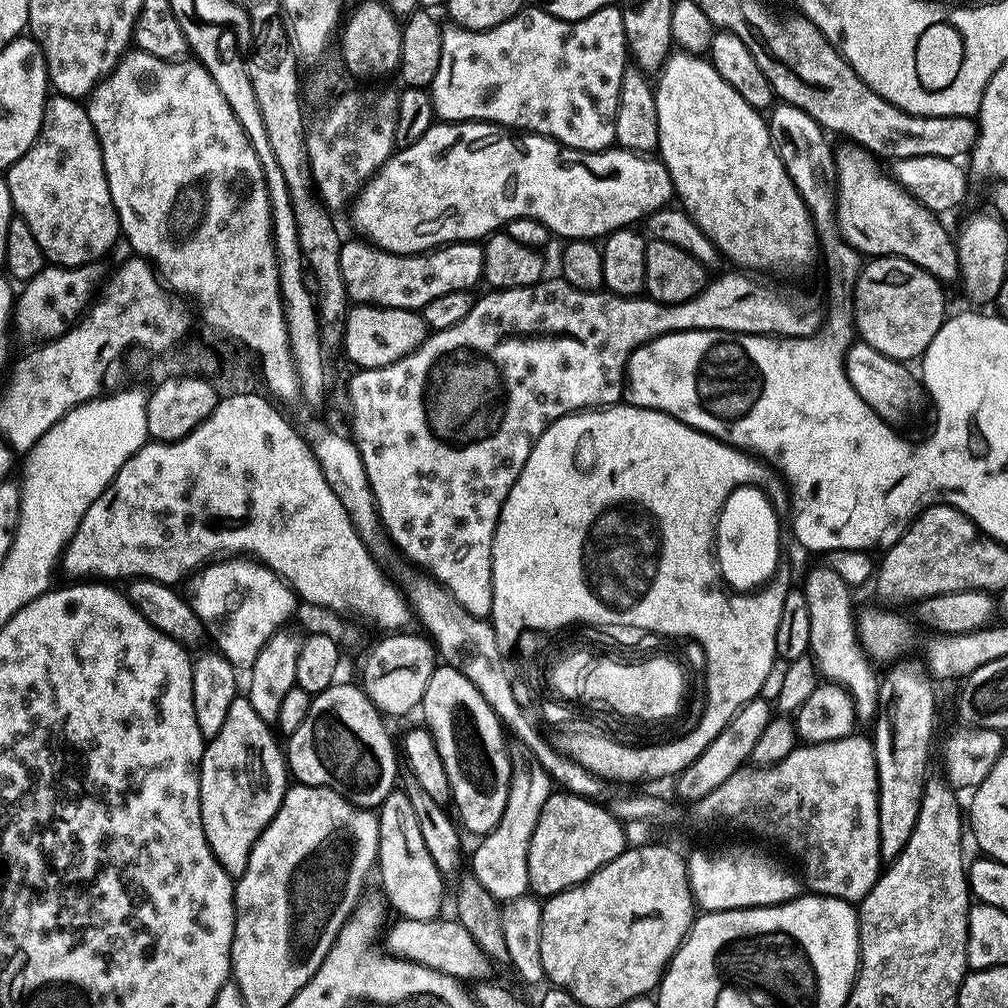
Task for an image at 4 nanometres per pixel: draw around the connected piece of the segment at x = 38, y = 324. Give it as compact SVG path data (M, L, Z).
M99 263L83 264L81 268L45 266L38 274L34 274L34 278L26 281L21 292L19 289L14 304L15 327L20 327L28 336L41 336L41 341L44 342L61 336L80 318L97 291L101 279L100 267Z

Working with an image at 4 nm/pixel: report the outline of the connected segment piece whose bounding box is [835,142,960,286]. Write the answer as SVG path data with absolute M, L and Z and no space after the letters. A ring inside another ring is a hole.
M851 142L841 143L841 148L835 149L836 153L836 217L840 223L840 229L844 235L844 241L855 248L857 252L868 258L878 256L901 256L914 266L926 270L935 280L948 286L950 282L959 281L960 263L956 253L956 241L953 233L947 232L940 225L941 217L913 199L911 195L891 177L882 176L877 161L865 148L861 148Z

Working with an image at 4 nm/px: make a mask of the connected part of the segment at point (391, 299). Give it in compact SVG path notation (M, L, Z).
M356 238L360 240L345 239L340 246L340 269L342 270L342 282L348 291L349 301L356 304L377 304L383 308L410 308L413 310L422 310L426 306L426 302L434 302L434 298L439 298L442 294L450 294L454 290L472 290L475 284L481 283L484 275L484 249L476 242L457 242L454 244L445 244L438 248L433 248L430 252L418 252L414 256L399 256L393 252L387 252L381 248L377 248L375 244L364 238Z

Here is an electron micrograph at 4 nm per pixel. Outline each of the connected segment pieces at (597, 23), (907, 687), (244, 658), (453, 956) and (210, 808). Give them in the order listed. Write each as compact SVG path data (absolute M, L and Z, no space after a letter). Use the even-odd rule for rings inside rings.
M525 7L514 18L494 26L490 30L470 32L465 28L448 26L442 34L442 62L438 62L438 74L434 74L430 85L432 105L437 117L444 122L459 122L462 120L485 120L487 124L503 124L509 130L523 130L528 134L548 136L564 144L567 148L577 148L583 152L602 152L616 144L616 115L618 114L618 94L622 90L622 74L630 58L626 34L622 26L622 14L619 7L594 10L581 20L560 20L540 8Z
M897 659L880 680L880 706L874 721L876 736L871 737L878 770L880 859L884 862L891 862L902 853L918 822L925 777L930 772L928 755L936 732L937 685L925 665L923 668L916 660L904 659Z
M224 558L209 563L199 569L192 582L193 610L204 624L205 633L212 635L215 651L237 670L251 669L254 658L258 658L258 650L289 623L298 605L298 597L291 587L265 564L252 558Z
M455 918L444 919L397 919L397 924L384 936L385 942L388 943L387 955L397 960L409 960L414 964L421 964L430 970L438 970L461 982L475 982L491 977L493 975L490 968L492 967L491 961L481 951L478 944L470 938L470 934L466 934L466 926L462 926Z
M238 694L230 702L222 730L204 746L200 763L202 830L206 830L206 842L210 842L214 858L233 878L239 878L246 870L254 842L278 814L278 806L282 806L282 798L290 787L286 752L275 735L269 721L258 718L247 695Z

